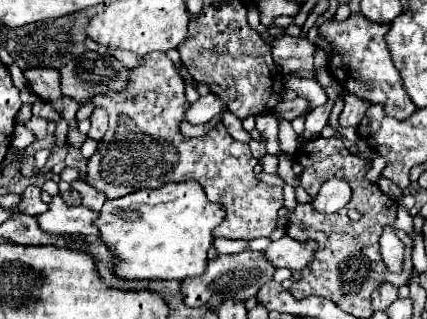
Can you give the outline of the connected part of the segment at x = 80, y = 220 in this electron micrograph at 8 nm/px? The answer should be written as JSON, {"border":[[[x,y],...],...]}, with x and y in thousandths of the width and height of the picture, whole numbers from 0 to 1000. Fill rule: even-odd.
{"border":[[[136,608],[122,618],[117,655],[89,674],[89,705],[108,730],[159,730],[159,737],[220,737],[230,743],[230,712],[220,712],[220,687],[230,687],[230,661],[215,661],[197,643],[164,649]]]}

